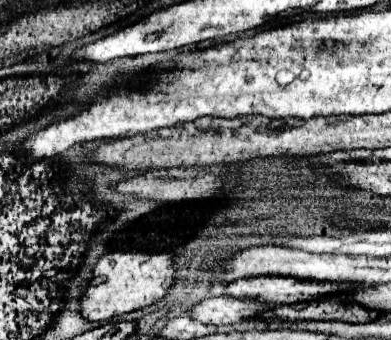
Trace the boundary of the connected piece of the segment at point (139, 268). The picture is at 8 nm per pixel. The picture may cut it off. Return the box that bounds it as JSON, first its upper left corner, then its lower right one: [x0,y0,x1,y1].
[78,251,176,321]

